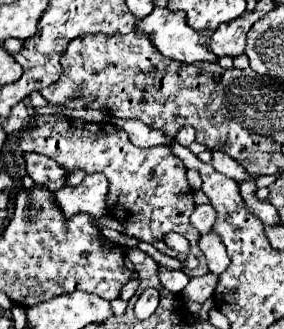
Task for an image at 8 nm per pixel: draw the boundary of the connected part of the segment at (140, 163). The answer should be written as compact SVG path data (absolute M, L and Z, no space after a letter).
M34 116L28 130L20 134L20 148L24 152L38 152L50 156L68 172L74 172L78 168L84 168L86 172L102 172L110 180L110 192L106 198L108 212L124 224L124 234L134 236L140 242L148 242L160 252L176 256L184 262L184 254L178 254L164 244L166 232L178 232L188 238L190 254L200 260L198 268L184 268L184 272L190 278L208 274L204 254L198 248L200 234L190 224L194 200L192 188L188 186L186 179L187 169L183 162L174 156L174 152L170 152L168 144L154 148L138 148L128 140L126 132L118 130L114 124L108 122L94 124L80 118L56 120L54 116Z

